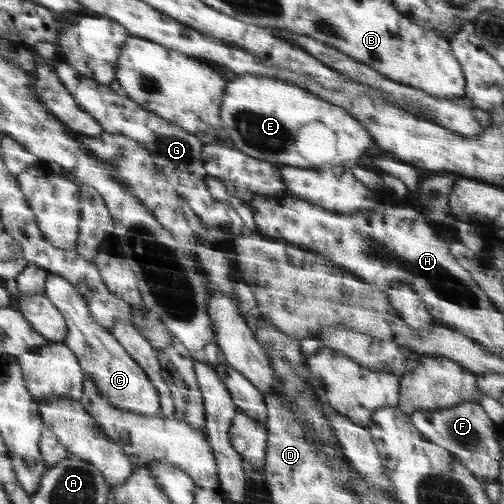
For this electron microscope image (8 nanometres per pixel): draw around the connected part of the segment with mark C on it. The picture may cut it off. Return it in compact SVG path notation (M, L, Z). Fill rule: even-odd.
M47 272L47 282L45 295L55 304L59 311L63 313L63 317L67 323L67 336L64 337L63 343L72 352L75 352L76 358L80 364L80 367L84 370L85 377L92 377L95 384L99 387L99 393L103 395L103 398L107 398L111 404L117 406L117 408L123 408L123 410L129 410L134 414L156 415L160 413L162 409L162 403L159 399L159 391L155 385L151 382L150 376L146 374L142 367L127 353L127 350L119 342L119 339L115 337L106 327L103 327L100 323L95 321L95 318L88 312L88 303L80 292L76 292L76 286L70 284L64 277Z

